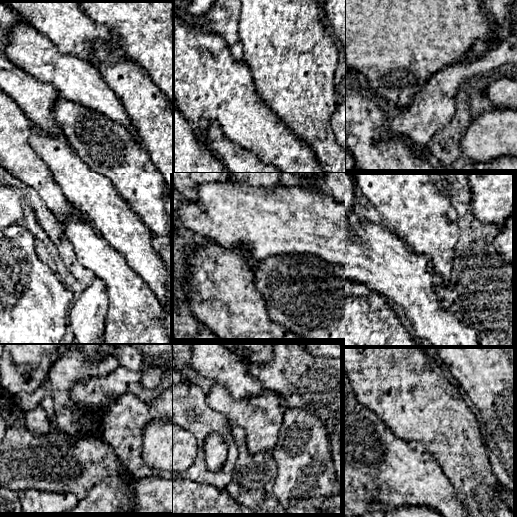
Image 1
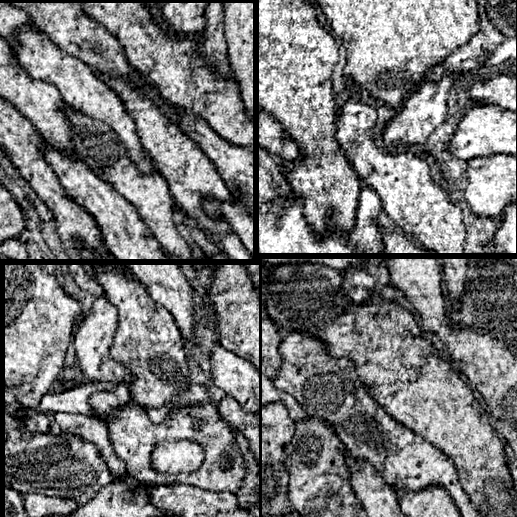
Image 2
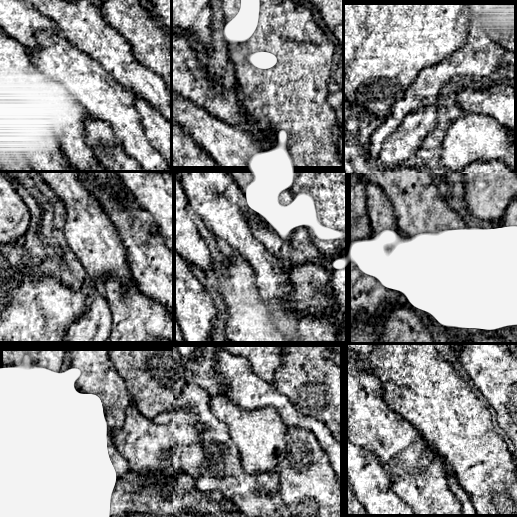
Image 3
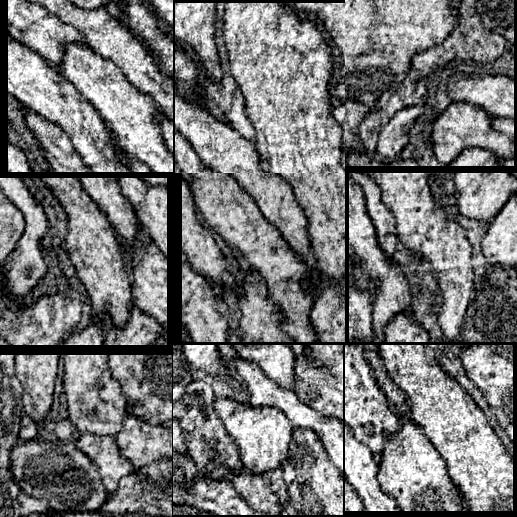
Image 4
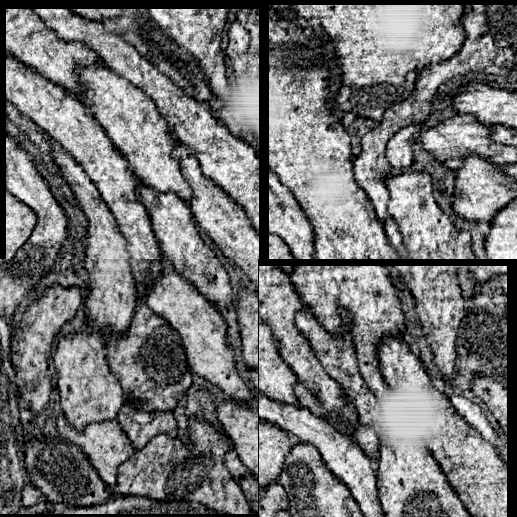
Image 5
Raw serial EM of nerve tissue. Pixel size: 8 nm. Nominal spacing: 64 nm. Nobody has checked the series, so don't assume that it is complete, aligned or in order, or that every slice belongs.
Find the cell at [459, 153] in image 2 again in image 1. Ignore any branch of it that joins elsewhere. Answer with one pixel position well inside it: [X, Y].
[493, 133]

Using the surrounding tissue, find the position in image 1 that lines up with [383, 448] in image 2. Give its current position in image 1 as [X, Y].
[368, 453]

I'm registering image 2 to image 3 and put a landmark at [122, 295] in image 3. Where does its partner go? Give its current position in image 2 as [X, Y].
[127, 305]

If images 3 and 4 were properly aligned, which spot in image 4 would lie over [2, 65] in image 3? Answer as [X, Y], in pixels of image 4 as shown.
[12, 67]

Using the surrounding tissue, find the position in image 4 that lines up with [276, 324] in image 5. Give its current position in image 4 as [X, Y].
[296, 314]

